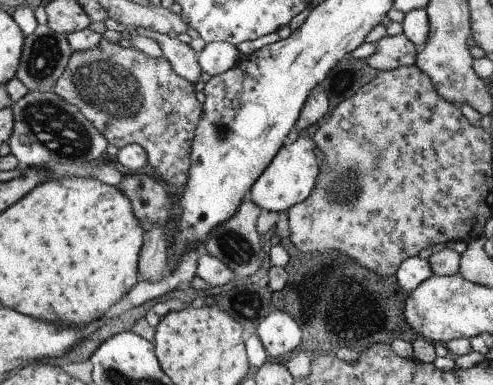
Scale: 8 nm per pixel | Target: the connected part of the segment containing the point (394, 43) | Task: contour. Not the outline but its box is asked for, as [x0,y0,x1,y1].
[365,33,419,72]

